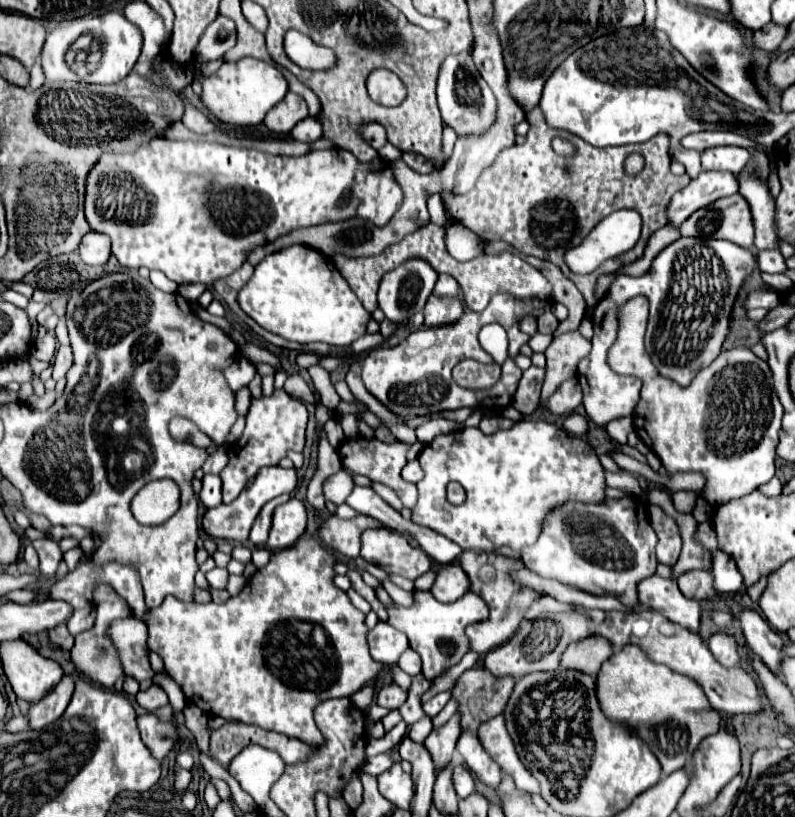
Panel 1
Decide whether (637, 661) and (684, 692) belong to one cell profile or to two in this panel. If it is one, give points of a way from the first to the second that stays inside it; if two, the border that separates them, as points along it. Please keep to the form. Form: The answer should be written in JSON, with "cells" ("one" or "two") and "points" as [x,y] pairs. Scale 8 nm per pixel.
{"cells":"one","points":[[653,683]]}

